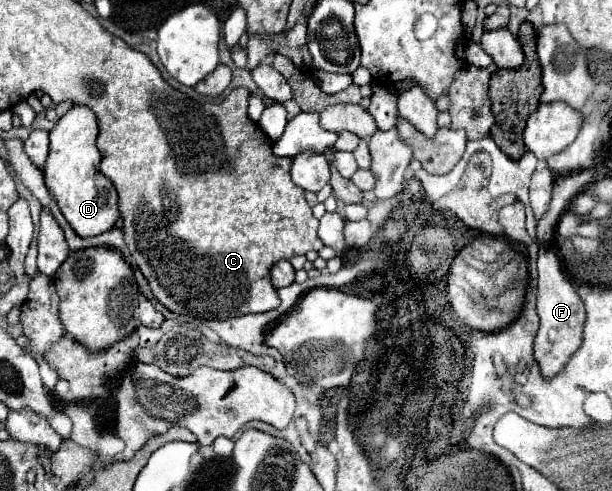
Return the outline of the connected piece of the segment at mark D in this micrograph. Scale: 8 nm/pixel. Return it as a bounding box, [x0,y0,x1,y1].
[43,105,119,237]

